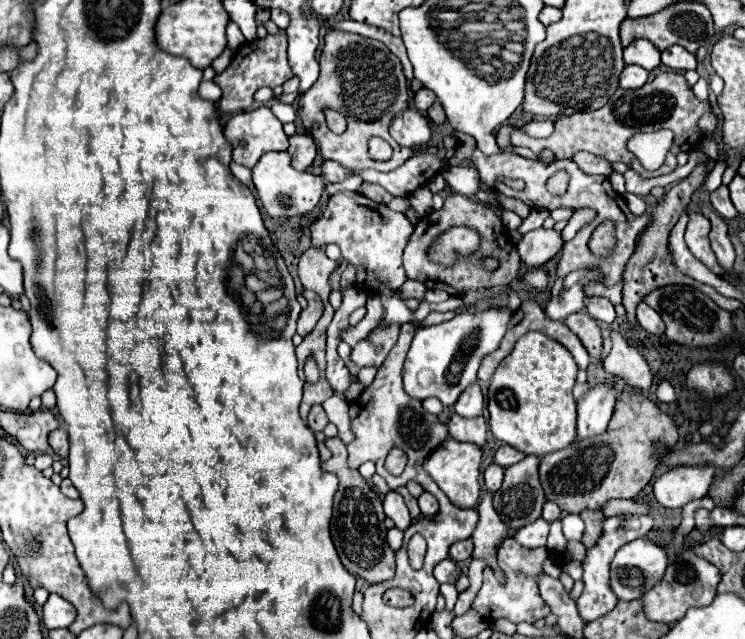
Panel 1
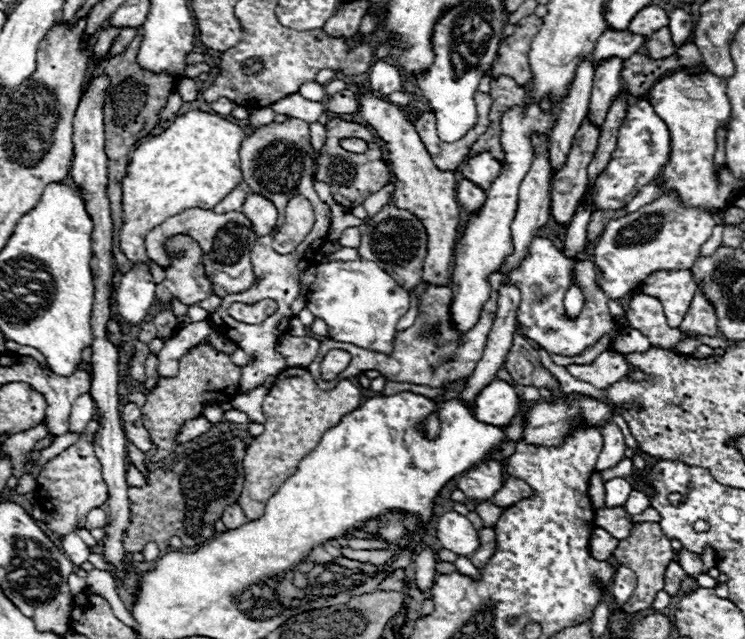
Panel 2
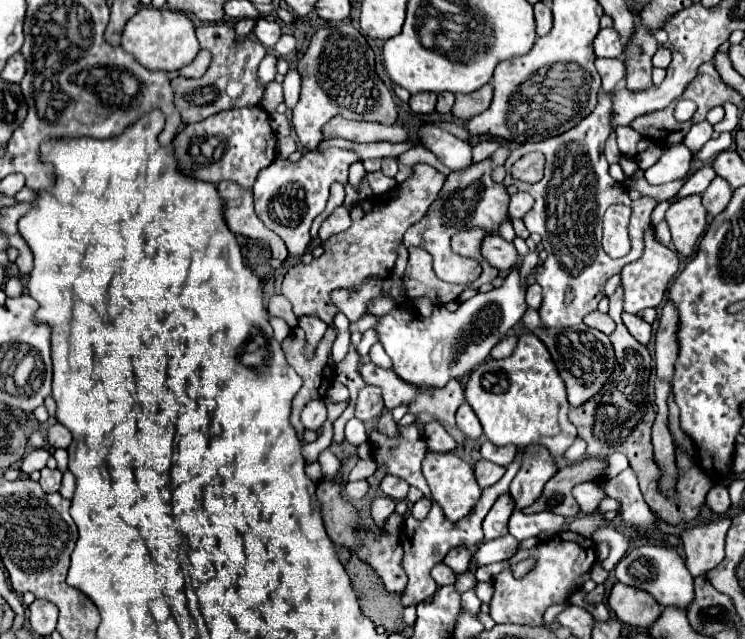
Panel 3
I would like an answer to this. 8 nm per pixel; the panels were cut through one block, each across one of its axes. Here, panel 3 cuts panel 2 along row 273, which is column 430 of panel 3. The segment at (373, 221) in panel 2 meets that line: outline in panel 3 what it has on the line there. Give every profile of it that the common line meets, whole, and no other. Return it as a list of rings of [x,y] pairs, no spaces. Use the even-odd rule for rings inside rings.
[[[366,362],[360,366],[360,374],[362,378],[366,380],[366,384],[372,384],[372,386],[378,386],[382,390],[382,398],[384,398],[384,404],[386,404],[386,410],[394,410],[396,406],[406,406],[410,414],[416,416],[416,424],[418,426],[424,426],[432,420],[440,422],[446,432],[450,436],[454,436],[456,442],[464,442],[464,436],[462,432],[456,428],[456,422],[454,422],[454,414],[456,410],[460,408],[460,404],[466,402],[464,398],[464,388],[460,384],[460,380],[450,380],[450,384],[446,384],[444,388],[414,388],[414,384],[406,384],[402,380],[398,380],[398,376],[394,376],[394,370],[386,370],[386,368],[378,368],[374,366],[372,362]]]

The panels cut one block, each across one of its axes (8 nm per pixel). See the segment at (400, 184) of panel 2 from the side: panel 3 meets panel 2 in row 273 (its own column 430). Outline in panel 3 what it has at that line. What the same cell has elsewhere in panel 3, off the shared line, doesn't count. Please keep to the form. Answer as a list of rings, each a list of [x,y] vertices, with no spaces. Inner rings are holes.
[[[430,422],[424,426],[424,438],[430,452],[452,452],[456,448],[454,438],[438,422]]]

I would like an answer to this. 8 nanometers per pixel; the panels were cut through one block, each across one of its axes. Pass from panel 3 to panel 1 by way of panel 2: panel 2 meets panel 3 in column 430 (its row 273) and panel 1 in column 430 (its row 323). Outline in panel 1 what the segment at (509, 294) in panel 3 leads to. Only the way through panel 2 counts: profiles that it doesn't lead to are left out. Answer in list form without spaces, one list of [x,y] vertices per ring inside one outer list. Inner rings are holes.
[[[486,308],[486,310],[480,310],[480,312],[460,312],[456,314],[452,320],[448,322],[442,322],[442,324],[436,324],[436,326],[418,326],[416,328],[416,334],[414,334],[414,340],[410,344],[410,350],[408,350],[408,356],[406,356],[406,362],[404,362],[404,390],[412,396],[412,398],[418,398],[418,400],[424,400],[424,398],[438,398],[444,406],[452,406],[458,396],[470,386],[474,384],[478,378],[476,378],[476,372],[484,360],[484,356],[488,356],[490,352],[494,352],[504,334],[508,332],[510,328],[510,320],[512,320],[514,312],[510,308]],[[466,340],[474,340],[474,348],[472,348],[472,356],[466,356],[466,364],[460,372],[460,376],[456,380],[452,380],[448,376],[448,366],[460,358],[460,350],[464,346]]]

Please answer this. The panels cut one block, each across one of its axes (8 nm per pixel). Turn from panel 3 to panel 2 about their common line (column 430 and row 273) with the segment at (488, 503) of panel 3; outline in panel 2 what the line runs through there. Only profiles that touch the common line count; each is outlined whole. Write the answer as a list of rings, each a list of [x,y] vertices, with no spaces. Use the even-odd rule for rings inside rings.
[[[532,238],[530,248],[526,258],[522,260],[522,264],[512,270],[508,274],[508,284],[514,284],[520,294],[520,306],[518,306],[518,332],[530,340],[534,340],[536,344],[540,344],[546,352],[550,354],[562,354],[562,356],[576,356],[580,354],[584,348],[592,346],[596,340],[600,340],[602,334],[612,334],[612,338],[618,336],[618,332],[614,332],[616,322],[610,318],[608,314],[608,300],[604,298],[604,294],[596,288],[596,266],[590,260],[578,260],[576,264],[572,260],[568,260],[562,252],[558,252],[558,248],[554,248],[554,244],[548,238]],[[576,266],[578,276],[576,282],[584,288],[584,292],[588,292],[588,300],[584,306],[584,312],[576,318],[576,320],[568,320],[564,316],[564,294],[572,284],[570,272]]]

